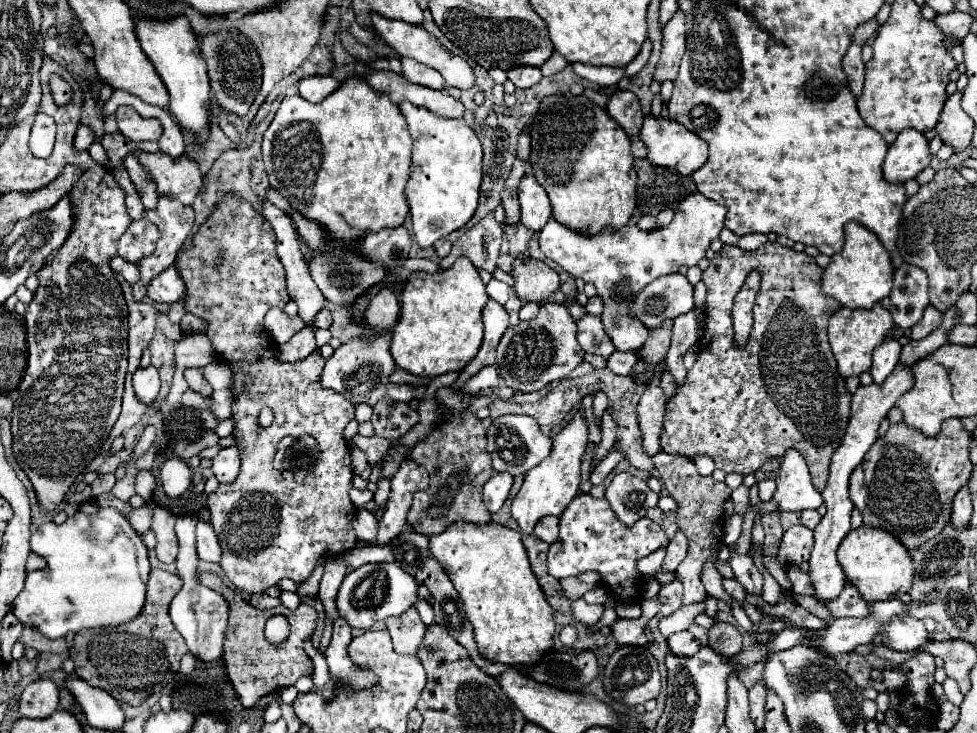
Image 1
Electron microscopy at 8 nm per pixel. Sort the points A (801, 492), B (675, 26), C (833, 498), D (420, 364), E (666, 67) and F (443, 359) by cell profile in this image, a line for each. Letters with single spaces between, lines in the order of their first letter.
A
B E
C
D F

